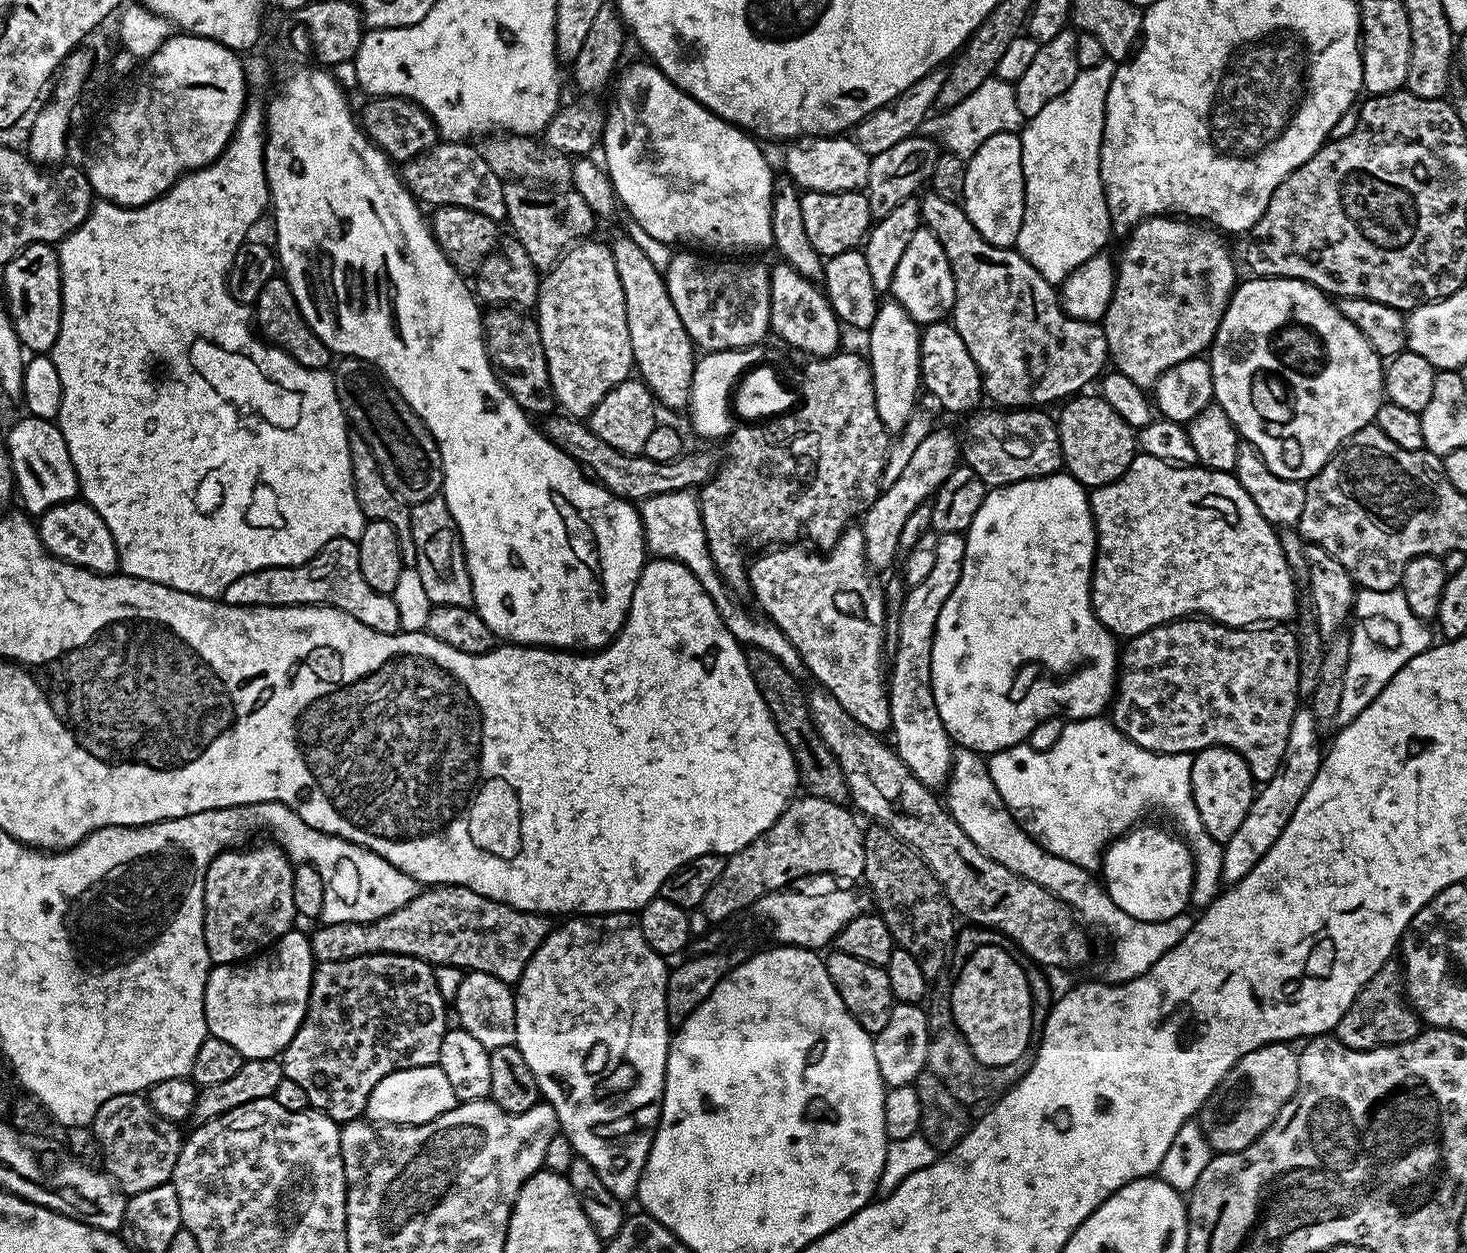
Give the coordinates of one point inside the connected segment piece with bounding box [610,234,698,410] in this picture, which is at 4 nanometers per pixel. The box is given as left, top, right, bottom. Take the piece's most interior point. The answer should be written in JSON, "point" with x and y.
{"point":[663,355]}

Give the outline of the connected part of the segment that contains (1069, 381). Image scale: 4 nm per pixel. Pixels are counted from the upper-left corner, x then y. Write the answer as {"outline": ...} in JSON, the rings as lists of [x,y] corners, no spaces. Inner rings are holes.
{"outline":[[[928,190],[919,197],[918,203],[923,227],[929,228],[934,238],[942,242],[942,250],[946,250],[956,287],[950,322],[958,330],[966,350],[970,350],[974,366],[978,366],[985,397],[996,403],[993,405],[1024,410],[1029,406],[1048,406],[1044,404],[1052,404],[1055,400],[1064,402],[1083,393],[1087,389],[1084,387],[1105,371],[1110,360],[1103,327],[1090,320],[1066,315],[1054,285],[1042,278],[1042,274],[1038,274],[1015,247],[999,248],[986,242],[986,238],[974,230],[974,222],[970,222],[957,201],[938,198],[938,194]]]}

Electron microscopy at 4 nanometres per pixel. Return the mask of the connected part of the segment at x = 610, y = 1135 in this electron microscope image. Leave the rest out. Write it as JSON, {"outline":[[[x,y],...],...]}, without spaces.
{"outline":[[[606,912],[603,916],[587,918],[568,918],[565,924],[551,929],[548,937],[534,950],[534,958],[526,962],[526,970],[522,978],[514,985],[516,997],[516,1048],[522,1050],[522,1058],[530,1065],[534,1074],[534,1082],[538,1082],[541,1097],[558,1114],[560,1132],[575,1150],[577,1157],[586,1162],[602,1178],[602,1183],[614,1198],[628,1202],[636,1196],[642,1178],[642,1170],[648,1161],[652,1139],[656,1137],[656,1128],[660,1124],[660,1107],[664,1105],[664,1075],[666,1074],[666,1058],[670,1043],[670,1025],[668,1007],[666,1006],[666,986],[670,971],[665,957],[659,956],[646,942],[640,929],[640,921],[631,912]]]}

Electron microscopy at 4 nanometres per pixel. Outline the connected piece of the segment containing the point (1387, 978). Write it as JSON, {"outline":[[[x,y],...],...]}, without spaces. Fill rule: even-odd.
{"outline":[[[1396,962],[1383,964],[1374,974],[1374,978],[1370,978],[1364,983],[1362,990],[1358,990],[1354,1002],[1350,1002],[1346,1014],[1342,1014],[1342,1018],[1336,1023],[1336,1039],[1361,1052],[1401,1044],[1420,1035],[1422,1021],[1412,1011],[1404,993],[1405,988],[1401,965]]]}

